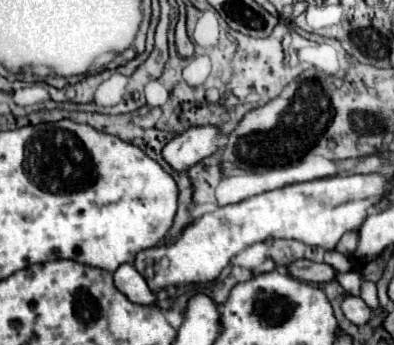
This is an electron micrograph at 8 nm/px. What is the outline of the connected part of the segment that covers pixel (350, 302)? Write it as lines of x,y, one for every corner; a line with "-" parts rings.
346,296
346,300
342,302
342,312
356,326
368,324
368,320
370,320
370,308
358,296

